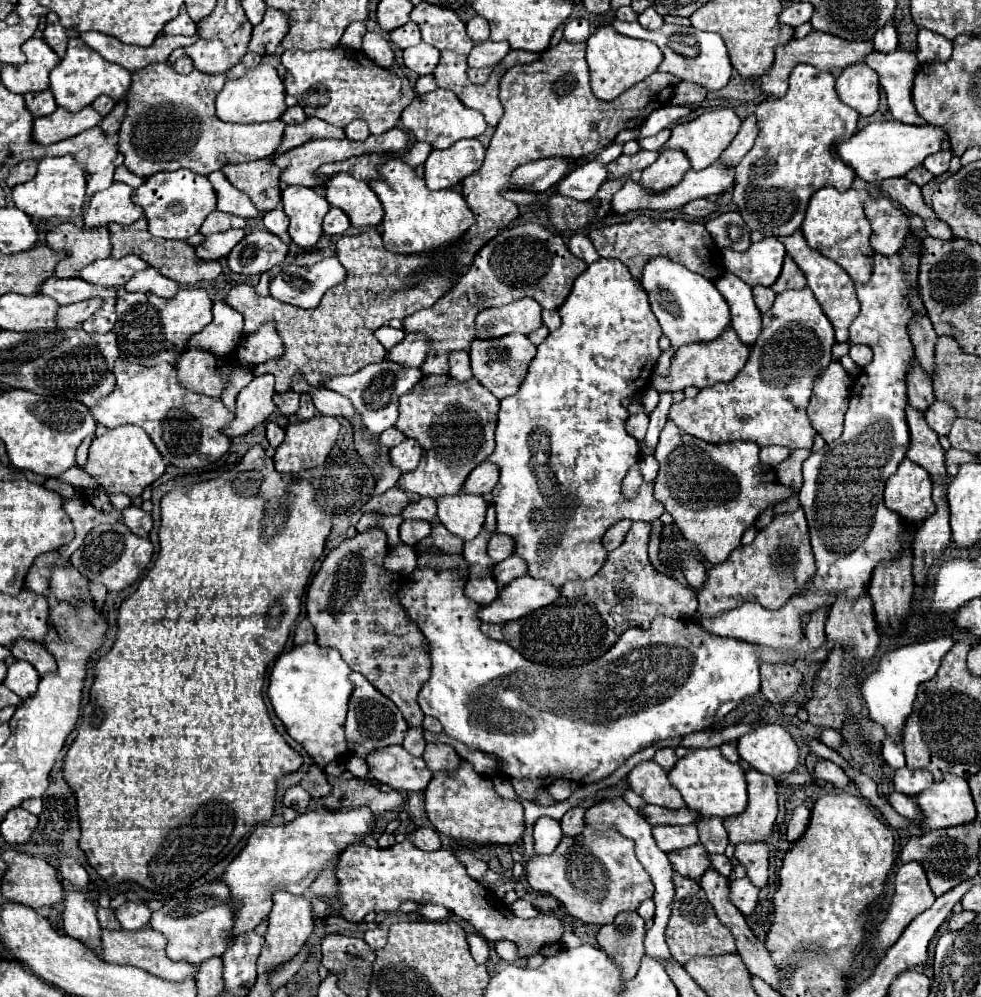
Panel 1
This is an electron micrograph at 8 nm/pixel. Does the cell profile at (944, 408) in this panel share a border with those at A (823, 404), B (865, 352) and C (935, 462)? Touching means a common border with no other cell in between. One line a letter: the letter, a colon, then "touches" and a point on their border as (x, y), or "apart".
A: apart
B: apart
C: touches (928, 424)

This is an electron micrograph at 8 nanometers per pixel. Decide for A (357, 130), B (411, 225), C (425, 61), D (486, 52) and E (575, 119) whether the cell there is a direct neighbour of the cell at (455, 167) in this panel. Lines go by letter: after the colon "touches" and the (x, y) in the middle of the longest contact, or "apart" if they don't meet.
A: apart
B: touches (437, 190)
C: apart
D: apart
E: touches (476, 171)

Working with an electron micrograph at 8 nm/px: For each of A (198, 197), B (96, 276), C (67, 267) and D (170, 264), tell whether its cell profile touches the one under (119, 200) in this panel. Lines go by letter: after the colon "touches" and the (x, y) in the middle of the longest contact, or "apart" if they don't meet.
A: touches (137, 204)
B: apart
C: touches (95, 226)
D: touches (125, 224)

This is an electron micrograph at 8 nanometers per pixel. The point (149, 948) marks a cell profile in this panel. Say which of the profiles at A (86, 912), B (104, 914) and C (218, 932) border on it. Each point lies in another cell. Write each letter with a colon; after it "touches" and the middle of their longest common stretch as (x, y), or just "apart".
A: touches (99, 940)
B: touches (110, 929)
C: touches (165, 950)

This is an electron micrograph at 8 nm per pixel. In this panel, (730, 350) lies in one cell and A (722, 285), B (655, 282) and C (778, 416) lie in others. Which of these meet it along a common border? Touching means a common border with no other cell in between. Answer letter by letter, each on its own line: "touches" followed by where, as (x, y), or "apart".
A: touches (738, 336)
B: touches (704, 340)
C: touches (734, 377)

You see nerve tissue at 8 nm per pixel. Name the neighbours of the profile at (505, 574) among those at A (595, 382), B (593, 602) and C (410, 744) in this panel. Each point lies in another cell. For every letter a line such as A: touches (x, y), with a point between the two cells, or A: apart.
A: touches (524, 560)
B: apart
C: apart

